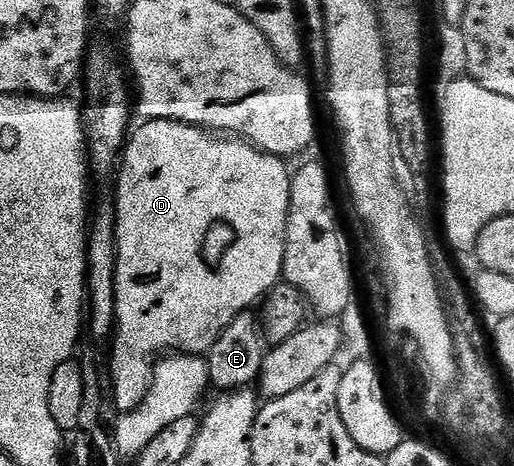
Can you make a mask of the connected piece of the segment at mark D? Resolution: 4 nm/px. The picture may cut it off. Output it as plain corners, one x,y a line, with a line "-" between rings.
159,119
158,121
145,121
141,126
132,130
131,136
126,140
125,148
121,154
119,168
115,174
115,182
117,181
117,193
115,192
115,200
117,202
117,270
115,271
115,311
117,312
117,327
111,338
113,344
113,358
110,359
109,365
113,368
113,397
111,393
111,401
117,404
116,412
133,413
139,407
139,403
143,403
143,399
147,395
147,391
151,387
151,379
153,378
153,366
158,355
165,355
172,351
174,354
187,353
190,355
205,355
209,349
219,339
219,335
227,326
232,323
241,313
252,310
253,304
257,300
260,302
276,285
282,280
283,259
285,258
285,232
289,226
289,183
291,180
291,169
288,169
286,162
282,158
264,153
257,146
249,144
248,141
237,135
222,135
217,131
202,129
200,125
188,125
182,121
168,121
167,119

